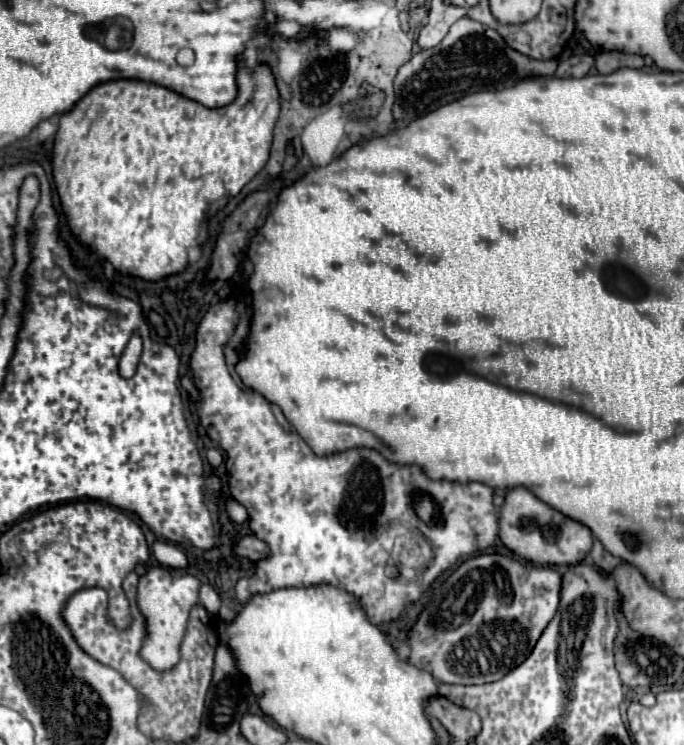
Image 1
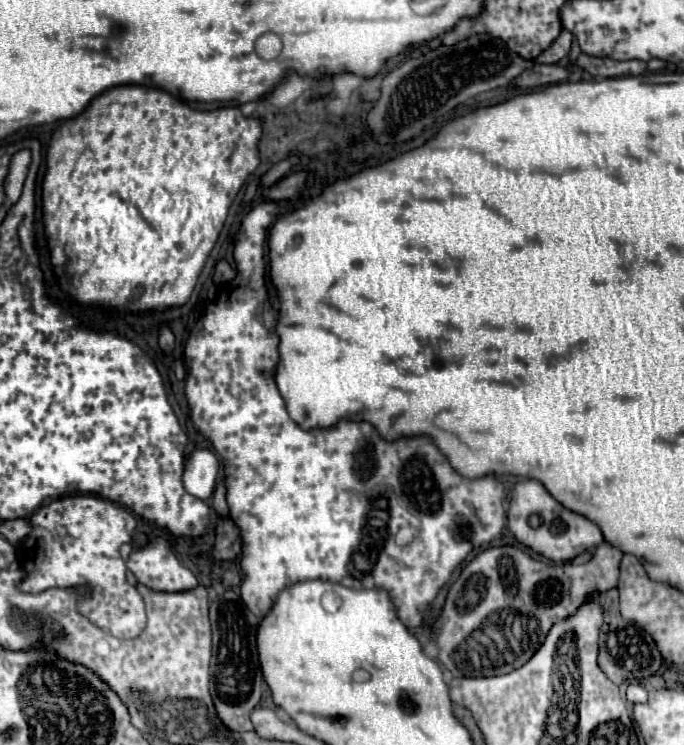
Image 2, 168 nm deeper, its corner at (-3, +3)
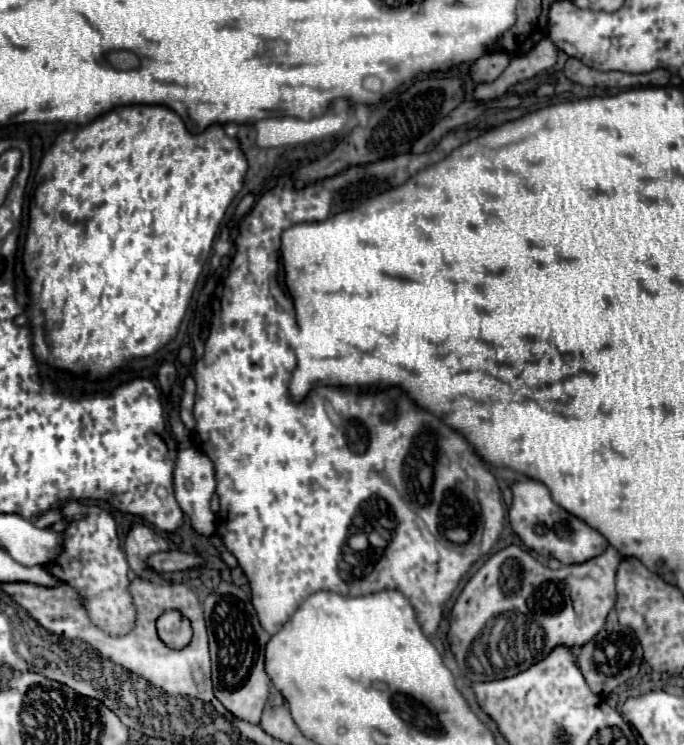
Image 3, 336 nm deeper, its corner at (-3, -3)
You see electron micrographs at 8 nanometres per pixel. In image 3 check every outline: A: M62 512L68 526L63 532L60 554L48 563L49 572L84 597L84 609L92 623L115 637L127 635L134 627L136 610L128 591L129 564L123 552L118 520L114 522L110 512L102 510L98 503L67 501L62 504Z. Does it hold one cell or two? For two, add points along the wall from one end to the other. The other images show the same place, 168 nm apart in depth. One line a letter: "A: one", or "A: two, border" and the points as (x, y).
A: one

